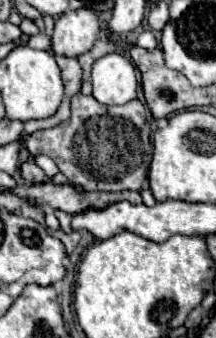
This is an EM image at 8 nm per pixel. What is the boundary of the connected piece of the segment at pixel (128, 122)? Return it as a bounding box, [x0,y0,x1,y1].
[24,92,152,190]

